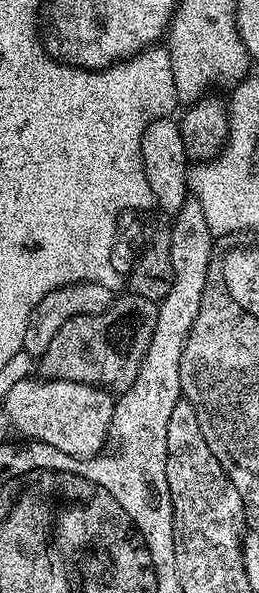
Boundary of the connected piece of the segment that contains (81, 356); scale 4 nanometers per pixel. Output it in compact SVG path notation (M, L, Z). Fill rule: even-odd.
M123 293L111 301L105 312L73 316L65 320L57 336L53 336L47 351L38 359L38 373L46 379L80 382L86 386L98 386L108 392L128 390L133 380L137 380L153 340L159 307L153 300L145 300L145 296Z

